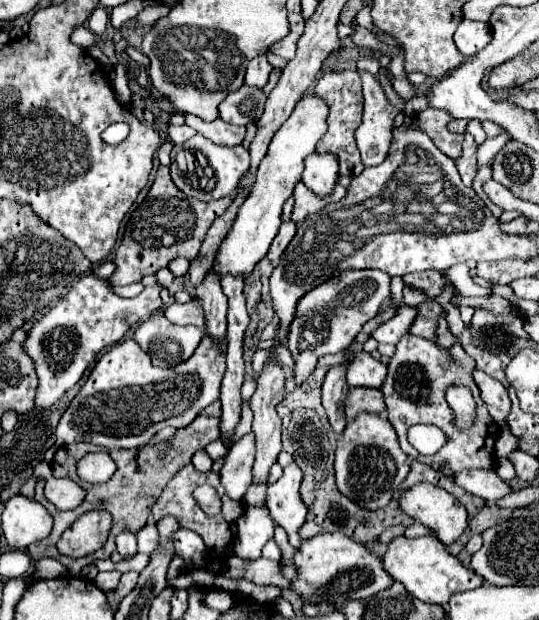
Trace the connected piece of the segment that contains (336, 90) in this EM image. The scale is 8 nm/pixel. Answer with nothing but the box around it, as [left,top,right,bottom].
[315,72,363,176]

